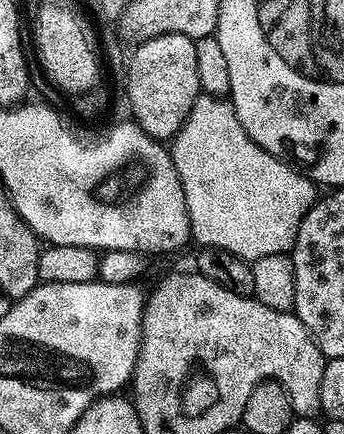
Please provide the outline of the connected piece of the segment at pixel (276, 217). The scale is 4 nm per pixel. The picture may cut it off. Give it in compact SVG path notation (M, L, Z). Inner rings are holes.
M200 93L174 138L170 139L169 149L171 164L177 168L177 176L181 180L183 202L189 212L191 238L196 247L216 246L225 252L233 252L233 256L249 263L256 262L261 256L277 256L294 248L301 220L307 215L307 209L317 201L316 183L258 146L249 132L245 132L241 120L237 120L237 112L227 98Z

